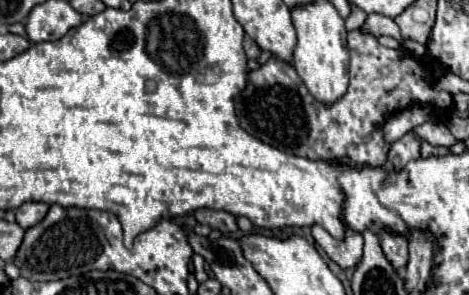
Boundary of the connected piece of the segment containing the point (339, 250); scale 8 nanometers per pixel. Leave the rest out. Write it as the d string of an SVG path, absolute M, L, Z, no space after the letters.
M318 224L312 226L312 236L340 268L354 268L362 258L362 234L354 232L348 226L346 226L346 234L342 240L332 238Z

